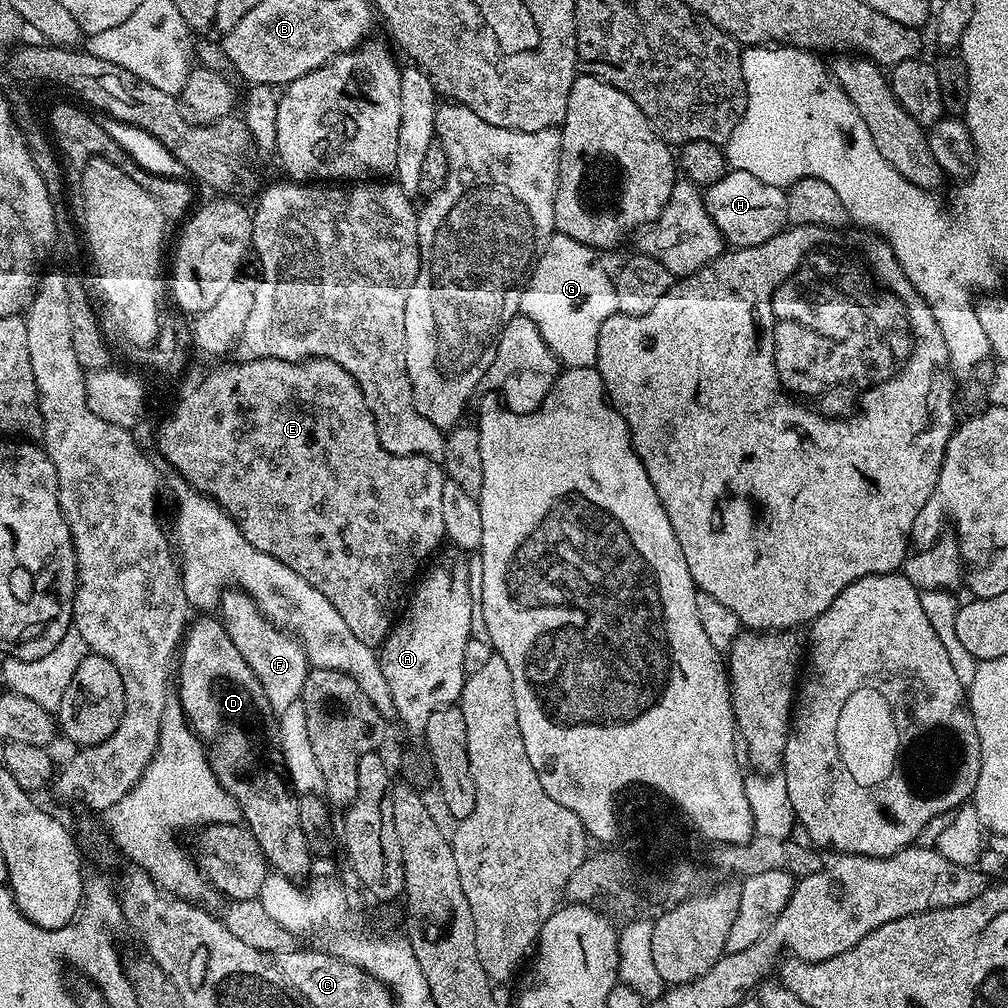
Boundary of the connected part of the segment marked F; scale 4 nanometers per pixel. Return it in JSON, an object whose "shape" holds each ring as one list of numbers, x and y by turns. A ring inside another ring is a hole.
{"shape":[[225,592,220,600,218,612,226,634,230,634,230,642,234,642,234,647,242,653,242,658,246,658,246,666,254,670,254,678,258,678,266,694,266,702,270,702,273,712,279,714,290,710,300,698,302,686,310,671,308,658,299,640,292,633,270,623,260,607,245,592]]}

